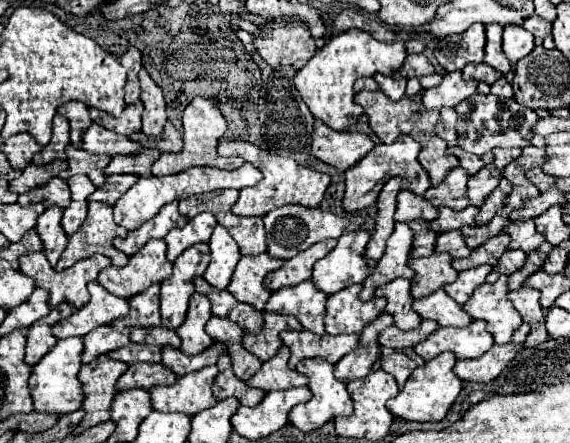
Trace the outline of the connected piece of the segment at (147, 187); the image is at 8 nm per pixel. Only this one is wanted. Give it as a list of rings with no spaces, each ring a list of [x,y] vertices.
[[[245,163],[239,169],[233,171],[225,171],[225,169],[217,169],[217,167],[191,167],[185,169],[181,173],[175,175],[165,175],[165,177],[149,177],[149,179],[139,179],[117,203],[115,203],[115,223],[133,231],[137,227],[141,227],[147,219],[151,219],[153,215],[159,213],[159,209],[171,201],[179,201],[191,195],[201,195],[201,193],[209,193],[209,191],[217,191],[217,189],[243,189],[243,187],[253,187],[255,183],[261,181],[261,173],[259,169],[255,169],[251,163]]]

